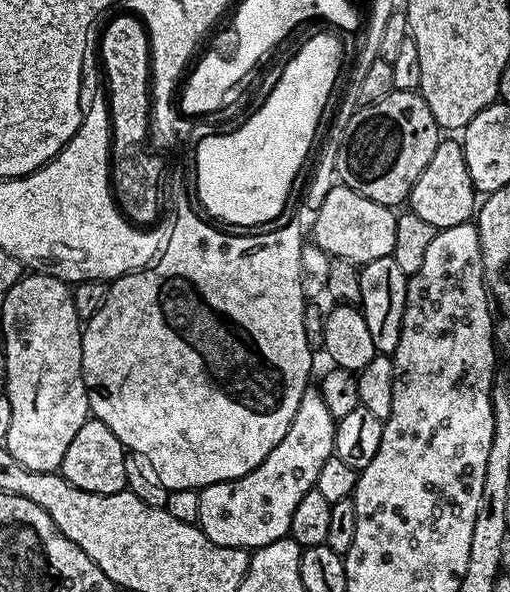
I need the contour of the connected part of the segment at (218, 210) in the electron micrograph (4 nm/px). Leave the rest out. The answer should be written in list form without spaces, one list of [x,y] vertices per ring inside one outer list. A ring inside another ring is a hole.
[[[330,28],[319,29],[285,72],[275,94],[267,98],[267,102],[259,102],[263,110],[259,110],[239,134],[203,142],[196,176],[203,195],[197,202],[213,217],[231,226],[259,226],[273,221],[286,208],[291,185],[315,142],[315,129],[319,126],[315,114],[322,112],[323,98],[330,96],[331,82],[339,78],[339,61],[343,58],[343,42],[339,38],[342,37]],[[310,94],[312,111],[307,110],[303,99]]]

